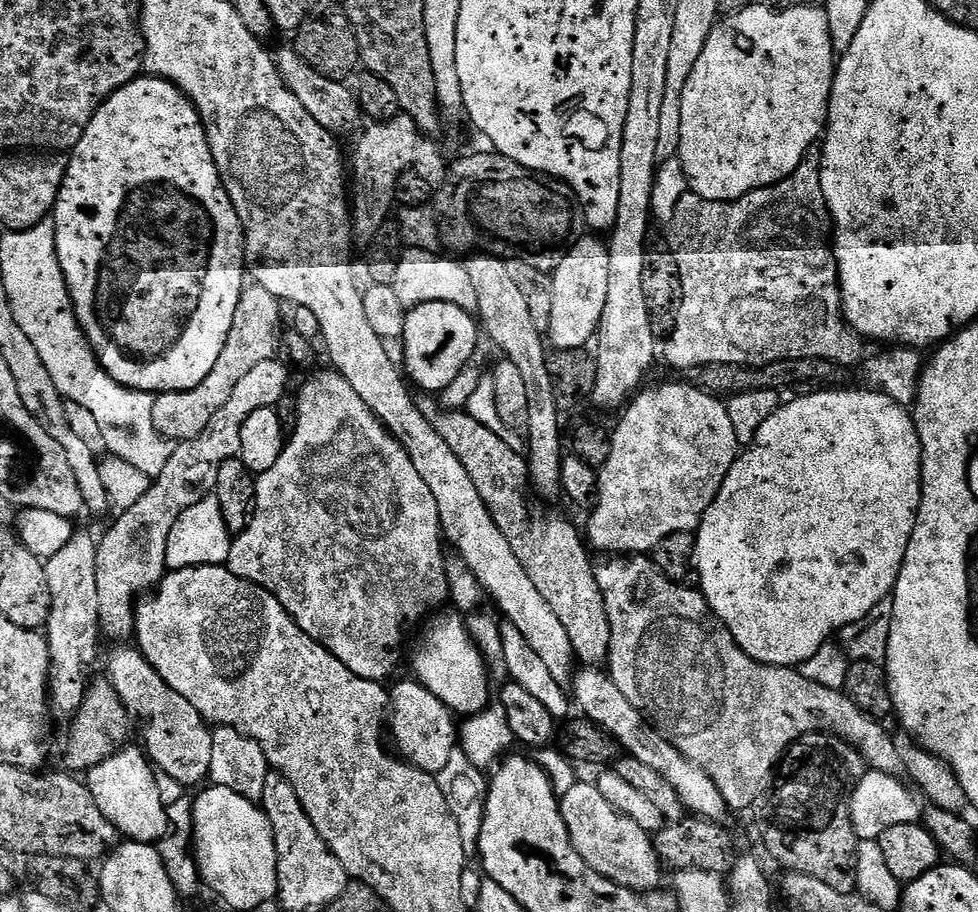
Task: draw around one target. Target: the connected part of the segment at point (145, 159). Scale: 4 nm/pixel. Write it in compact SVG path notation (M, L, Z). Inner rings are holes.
M147 74L122 86L94 114L86 134L68 156L68 169L64 185L56 199L56 253L62 266L64 281L72 295L72 308L86 334L90 346L96 351L100 364L118 382L139 392L185 392L194 390L214 370L218 358L226 346L230 326L234 326L234 310L238 310L238 298L246 287L246 261L244 259L244 227L230 202L230 194L220 181L214 154L210 154L208 135L192 101L169 80L159 80Z

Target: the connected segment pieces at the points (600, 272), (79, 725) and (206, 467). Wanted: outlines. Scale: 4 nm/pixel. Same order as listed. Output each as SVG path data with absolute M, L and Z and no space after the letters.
M592 234L577 240L568 257L556 267L555 272L551 273L550 283L552 286L551 347L556 350L585 347L589 343L587 340L597 335L602 310L606 310L606 290L610 290L610 254L607 243Z
M95 680L91 681L90 687L85 691L80 711L71 721L73 724L68 732L68 745L64 748L63 767L72 774L87 773L88 769L98 766L131 741L128 739L132 736L132 724L134 725L132 713L120 701L111 680Z
M283 359L267 360L238 386L234 386L226 406L210 418L210 426L193 440L181 440L173 447L168 459L163 461L150 490L130 510L119 513L96 545L98 566L98 614L100 631L112 642L128 642L136 631L136 606L145 594L151 593L169 571L166 562L166 546L170 542L170 530L174 522L190 506L198 506L207 496L213 495L218 470L222 462L239 457L242 446L242 426L254 410L276 408L279 400L288 392L289 365Z

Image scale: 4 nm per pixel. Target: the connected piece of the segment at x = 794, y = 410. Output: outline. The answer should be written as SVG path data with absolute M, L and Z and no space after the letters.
M812 390L809 391L812 392L809 396L800 396L797 400L790 401L789 404L788 401L781 403L779 410L774 414L770 414L770 418L766 418L766 422L762 422L762 430L758 430L754 442L747 445L737 455L734 466L730 466L730 474L726 474L726 482L722 482L722 490L718 490L710 510L706 510L699 528L694 533L696 537L694 576L695 579L700 579L700 584L698 583L699 591L704 593L706 602L711 606L712 612L724 623L726 630L730 630L734 642L738 642L741 650L746 654L750 654L750 658L754 658L763 664L772 664L775 668L796 668L802 662L806 662L806 658L814 658L814 654L818 654L820 647L829 643L843 628L850 626L850 622L858 622L858 618L866 618L866 614L870 614L870 610L874 610L874 606L878 606L878 602L889 599L892 593L896 591L898 574L902 570L902 562L906 558L906 546L910 546L910 534L914 534L916 515L920 509L920 459L922 458L922 450L920 449L918 430L912 420L911 411L903 408L900 404L896 404L889 396L885 396L879 390L867 390L868 392L844 391L848 390Z

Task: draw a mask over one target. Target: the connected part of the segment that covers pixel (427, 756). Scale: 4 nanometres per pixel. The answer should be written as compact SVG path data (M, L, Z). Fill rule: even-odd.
M415 678L391 685L390 732L391 728L392 736L400 747L399 755L423 772L440 772L446 766L451 752L458 748L458 724L454 713Z

